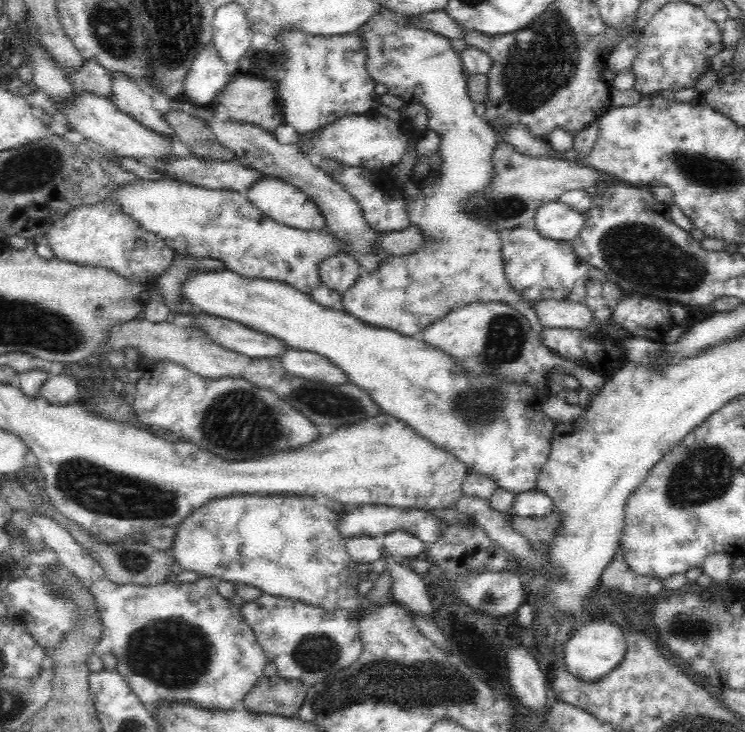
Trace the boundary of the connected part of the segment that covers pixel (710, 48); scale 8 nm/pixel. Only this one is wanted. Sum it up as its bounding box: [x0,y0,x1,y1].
[631,2,722,96]

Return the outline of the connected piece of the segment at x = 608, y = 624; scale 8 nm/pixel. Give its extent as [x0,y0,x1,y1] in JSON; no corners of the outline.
[564,617,626,682]

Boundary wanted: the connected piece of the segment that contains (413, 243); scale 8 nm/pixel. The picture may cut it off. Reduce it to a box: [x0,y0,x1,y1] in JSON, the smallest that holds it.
[377,226,427,256]

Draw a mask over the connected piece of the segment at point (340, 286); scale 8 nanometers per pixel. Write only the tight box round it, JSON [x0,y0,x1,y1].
[318,252,359,294]

